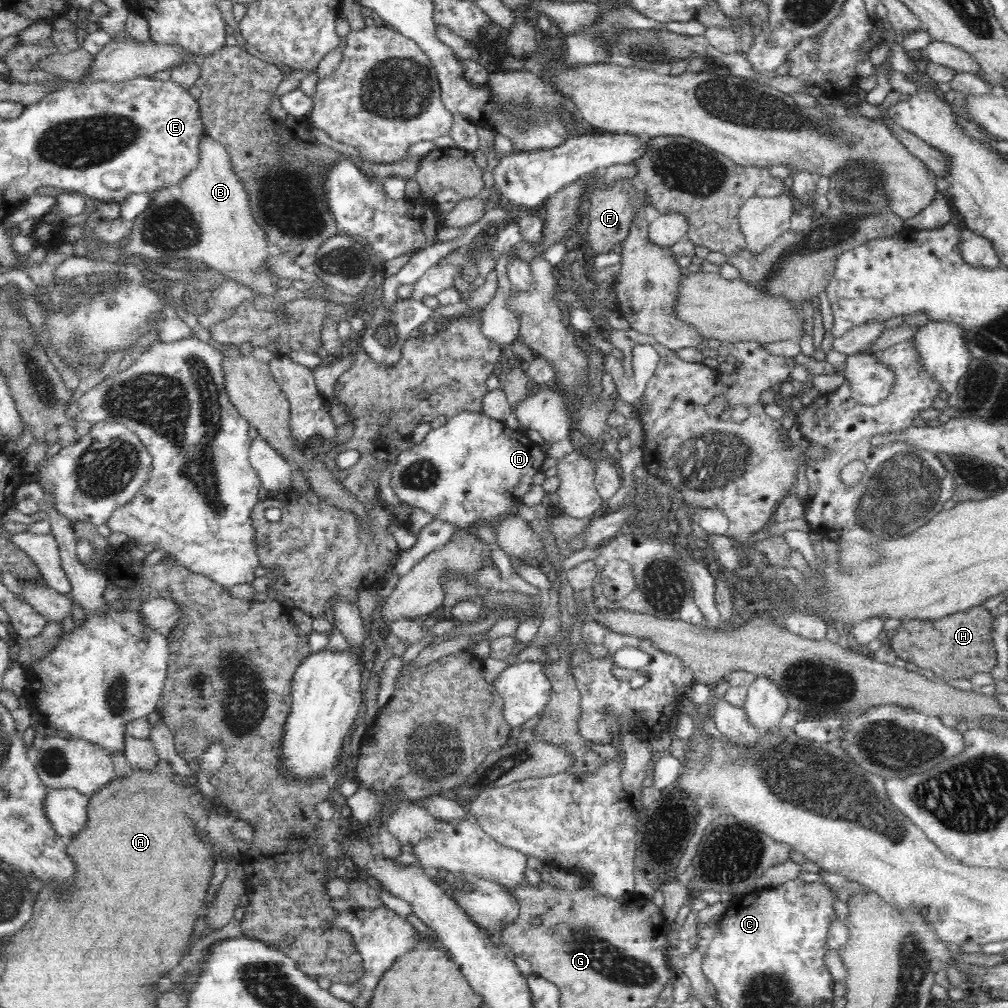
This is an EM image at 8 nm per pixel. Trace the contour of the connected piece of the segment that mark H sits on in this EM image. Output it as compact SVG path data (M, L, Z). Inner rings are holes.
M978 605L937 620L901 620L890 639L890 646L903 661L932 670L938 680L970 680L978 672L992 674L999 663L993 643L991 611Z

